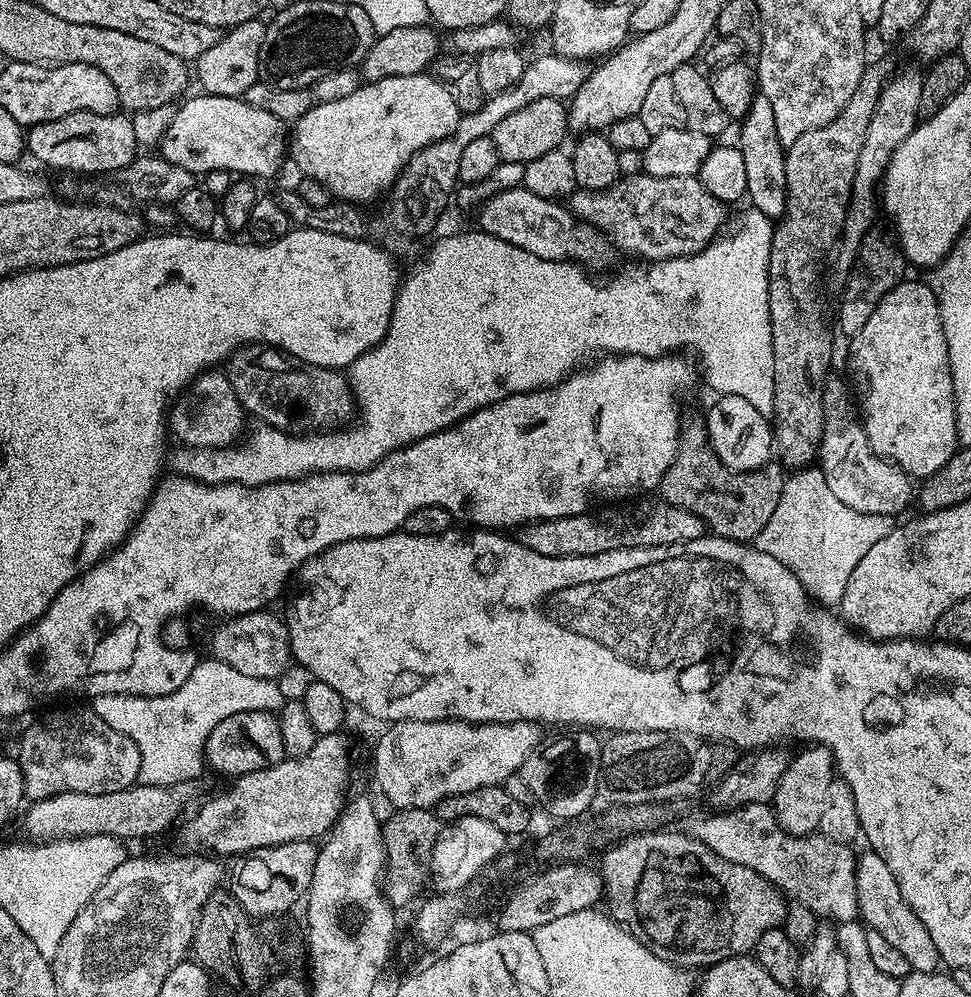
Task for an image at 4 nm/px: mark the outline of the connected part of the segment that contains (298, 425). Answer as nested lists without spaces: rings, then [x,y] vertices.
[[[265,343],[237,348],[226,361],[226,371],[245,413],[257,416],[267,427],[308,434],[313,430],[340,430],[353,419],[354,397],[343,371],[307,364]]]

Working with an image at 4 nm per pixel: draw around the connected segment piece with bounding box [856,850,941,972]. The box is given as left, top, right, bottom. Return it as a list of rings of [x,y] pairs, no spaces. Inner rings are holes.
[[[864,850],[864,853],[859,853],[856,862],[856,893],[860,907],[859,919],[868,928],[885,935],[893,946],[898,946],[898,950],[902,950],[902,954],[909,960],[913,972],[934,972],[941,967],[940,955],[934,946],[934,938],[930,938],[930,930],[926,930],[918,914],[910,910],[898,890],[894,874],[890,874],[890,866],[886,866],[883,858],[874,851]]]

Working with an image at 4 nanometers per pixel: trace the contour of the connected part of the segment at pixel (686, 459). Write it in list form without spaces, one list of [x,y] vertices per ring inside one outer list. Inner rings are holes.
[[[692,412],[680,417],[680,437],[674,462],[670,462],[670,470],[666,470],[662,478],[658,496],[682,510],[693,512],[704,521],[707,531],[713,536],[752,542],[778,507],[785,479],[785,469],[776,462],[769,462],[753,472],[735,472],[727,468],[712,448],[707,419],[701,413],[699,416]]]

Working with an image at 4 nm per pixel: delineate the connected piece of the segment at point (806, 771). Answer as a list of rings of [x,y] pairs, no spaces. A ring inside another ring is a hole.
[[[811,745],[805,748],[808,749],[789,759],[772,801],[772,809],[779,824],[795,836],[811,835],[819,829],[827,787],[836,774],[835,760],[827,745]]]

